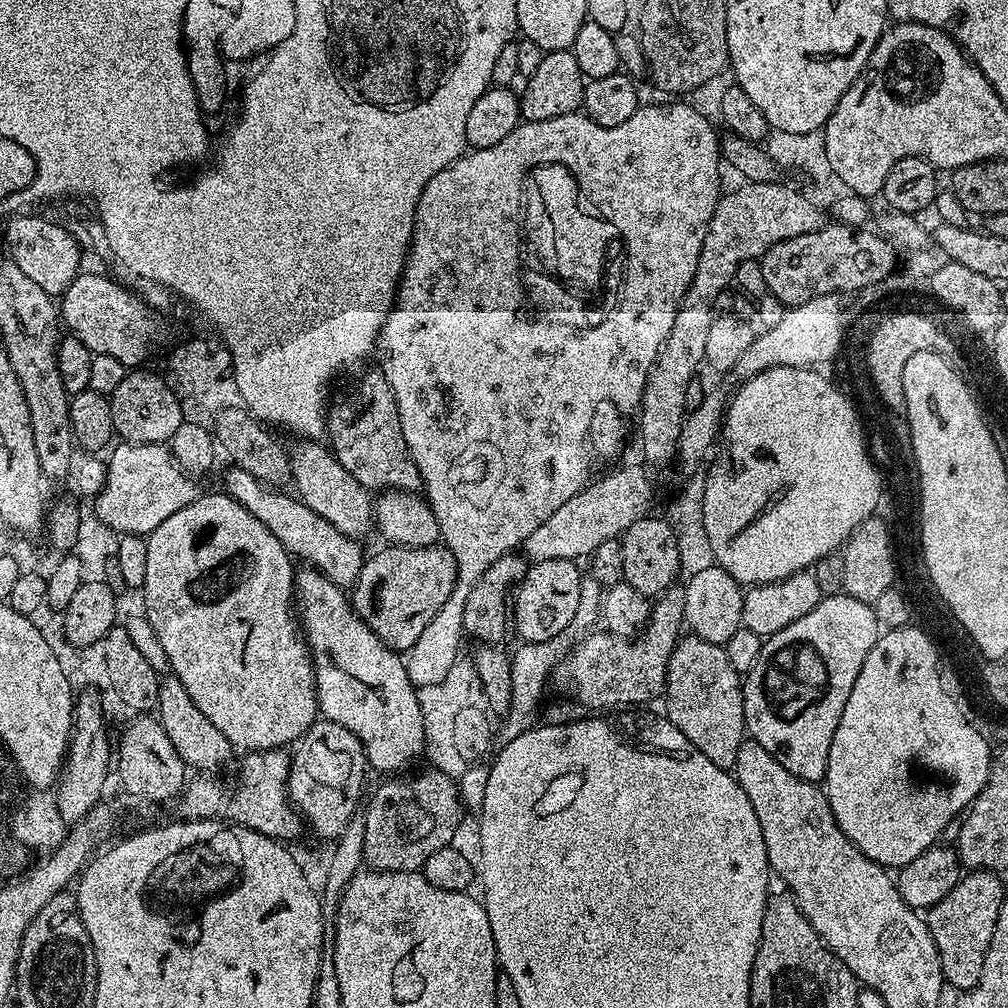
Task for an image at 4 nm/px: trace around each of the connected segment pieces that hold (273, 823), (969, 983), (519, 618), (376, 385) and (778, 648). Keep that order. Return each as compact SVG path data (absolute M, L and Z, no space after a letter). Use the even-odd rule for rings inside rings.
M284 750L248 752L240 764L233 788L223 788L218 781L207 775L197 775L197 780L189 779L179 797L181 817L190 820L210 820L219 818L225 822L242 824L271 836L273 840L289 842L300 832L302 817L288 798L288 765L290 756Z
M972 870L961 875L960 880L935 906L927 909L926 923L934 938L942 974L956 990L972 988L982 978L982 962L986 962L986 950L990 950L990 938L994 938L994 926L998 922L998 910L1002 910L1002 898L1006 888L1001 877L994 872Z
M537 560L529 563L528 572L520 579L520 583L514 592L514 603L512 606L512 619L514 621L514 632L520 635L519 639L526 644L537 644L546 642L566 626L578 614L578 598L580 597L580 573L581 565L574 560Z
M378 370L366 373L356 389L335 404L326 412L326 440L336 461L366 489L419 493L424 483L410 458L406 438L402 438L398 402L394 402L394 390L384 375Z
M847 594L825 596L798 622L764 640L754 670L743 677L744 726L762 750L774 754L790 774L823 781L834 730L866 654L881 636L882 627L870 604Z

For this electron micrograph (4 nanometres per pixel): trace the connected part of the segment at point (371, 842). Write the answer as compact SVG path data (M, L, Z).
M437 770L420 772L417 776L400 774L388 778L384 785L372 796L368 809L363 809L366 818L366 842L364 843L364 863L378 872L420 872L426 858L438 850L449 847L460 828L460 796L451 776Z

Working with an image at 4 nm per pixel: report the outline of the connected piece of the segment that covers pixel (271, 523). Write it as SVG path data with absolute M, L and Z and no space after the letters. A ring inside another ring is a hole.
M232 464L228 468L222 485L224 494L234 498L244 509L258 518L282 542L289 555L298 560L304 559L307 565L316 568L340 588L348 590L355 587L357 576L361 573L366 559L366 551L364 552L359 545L361 543L355 537L343 534L336 526L326 521L326 518L315 514L299 497L292 494L288 496L280 493L283 491L266 487L241 467Z

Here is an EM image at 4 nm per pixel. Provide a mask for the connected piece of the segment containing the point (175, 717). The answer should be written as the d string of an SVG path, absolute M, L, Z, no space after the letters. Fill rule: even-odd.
M168 674L161 679L154 712L162 730L166 730L166 735L170 737L174 750L178 750L178 754L189 769L200 768L196 770L212 774L215 773L212 772L215 768L222 767L234 755L234 749L226 734L222 734L222 730L218 730L218 726L214 726L214 722L210 722L210 718L206 718L206 714L202 714L198 706L194 706L194 698L186 694L186 686L182 686L176 675Z

